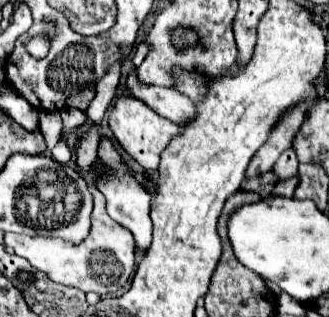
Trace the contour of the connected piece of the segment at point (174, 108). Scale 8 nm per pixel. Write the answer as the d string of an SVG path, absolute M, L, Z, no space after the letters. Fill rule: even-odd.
M137 71L127 75L125 81L129 93L137 99L141 99L147 107L151 107L161 117L167 117L173 123L185 123L193 113L193 101L185 95L181 95L175 89L167 87L155 87L155 85L141 85L137 81Z

